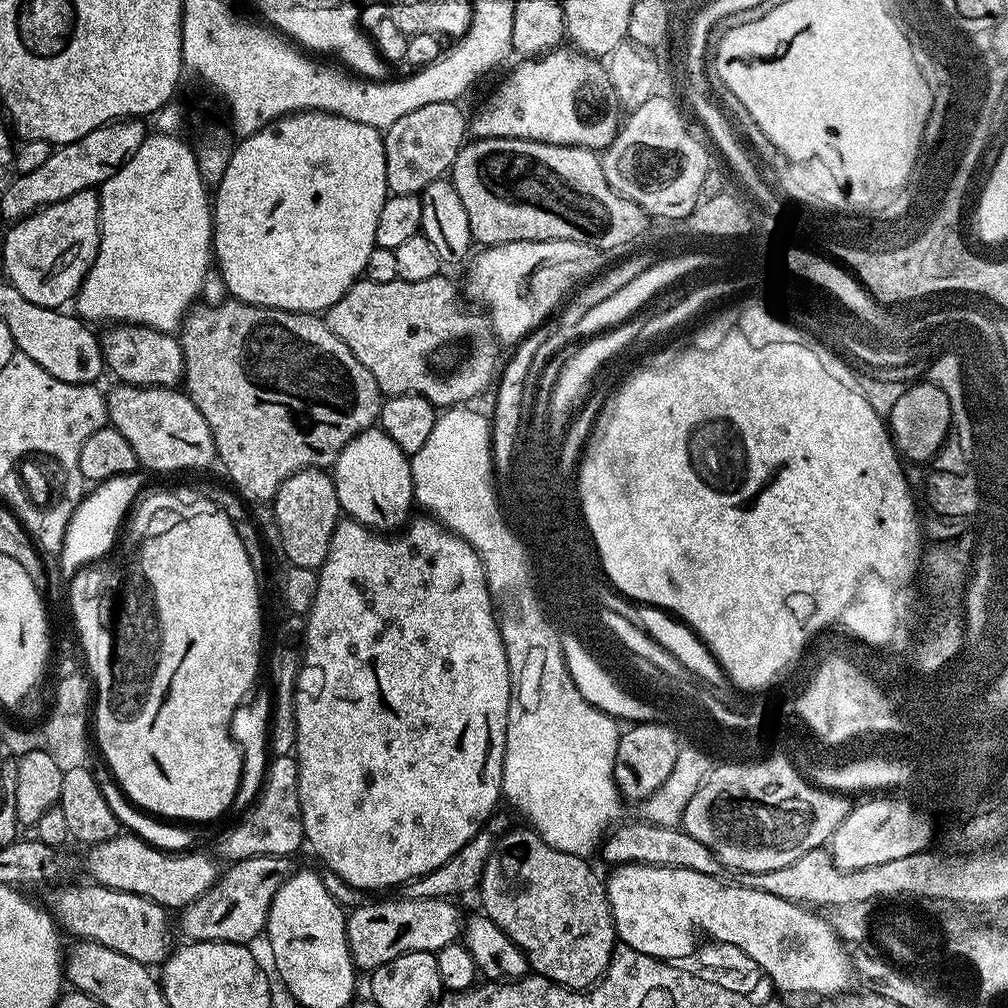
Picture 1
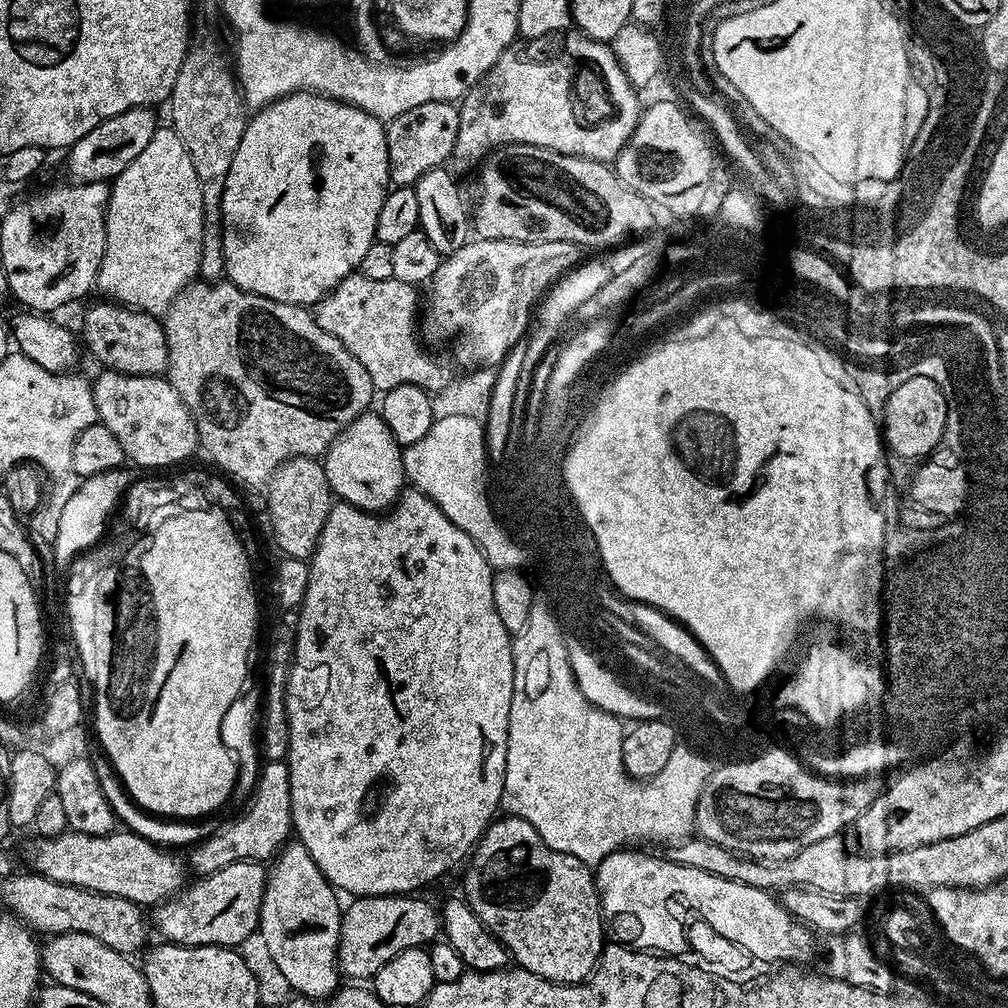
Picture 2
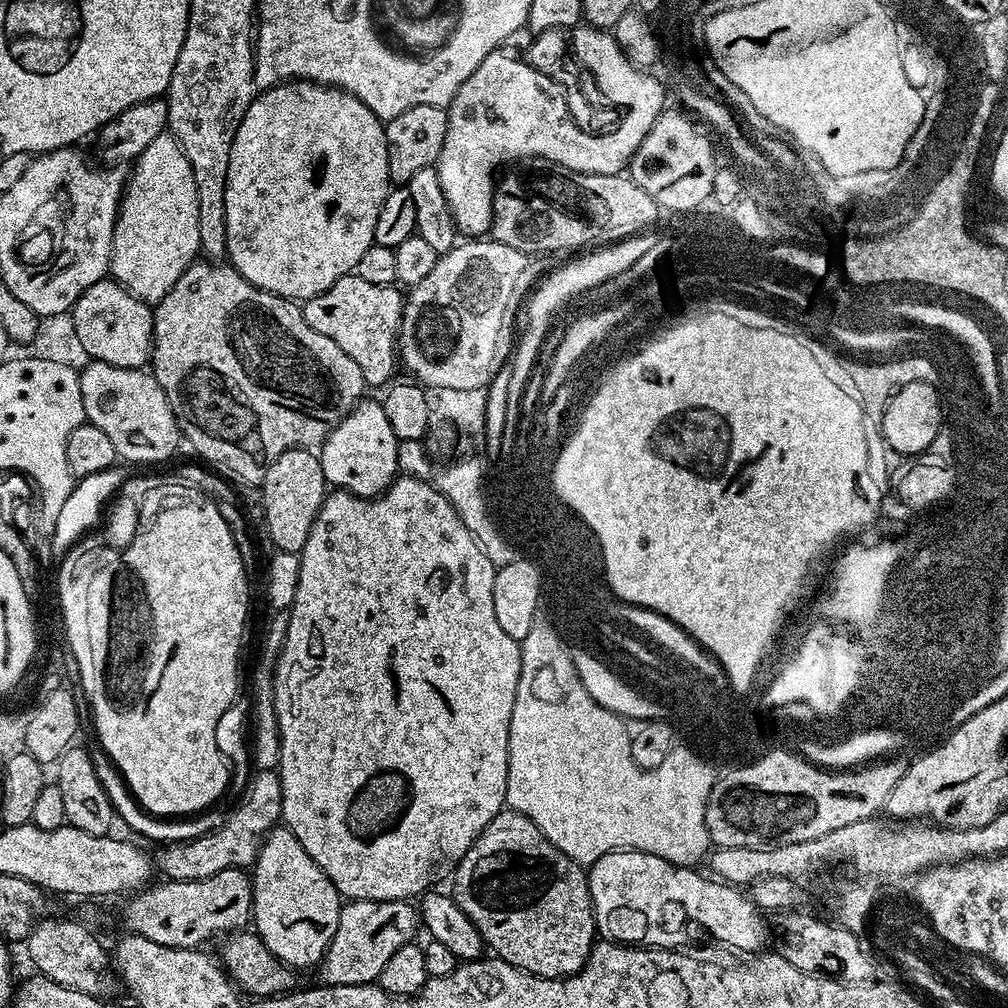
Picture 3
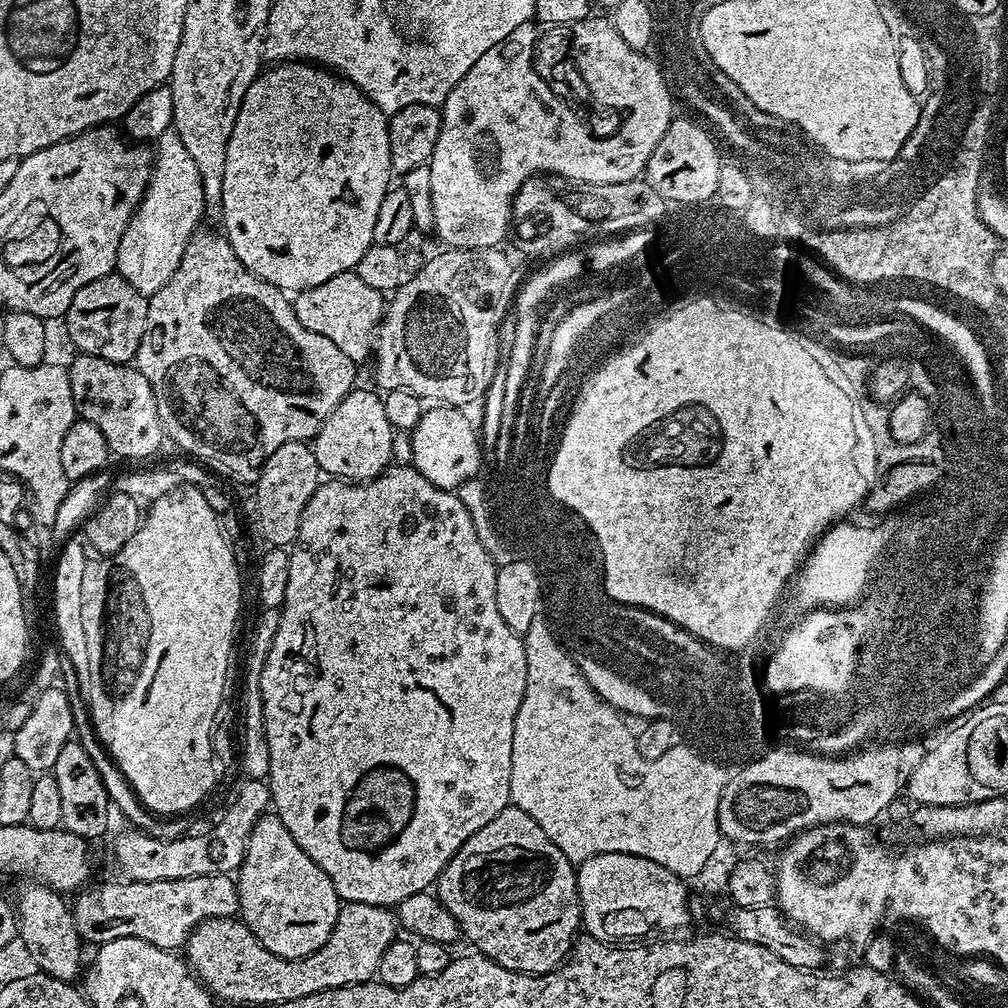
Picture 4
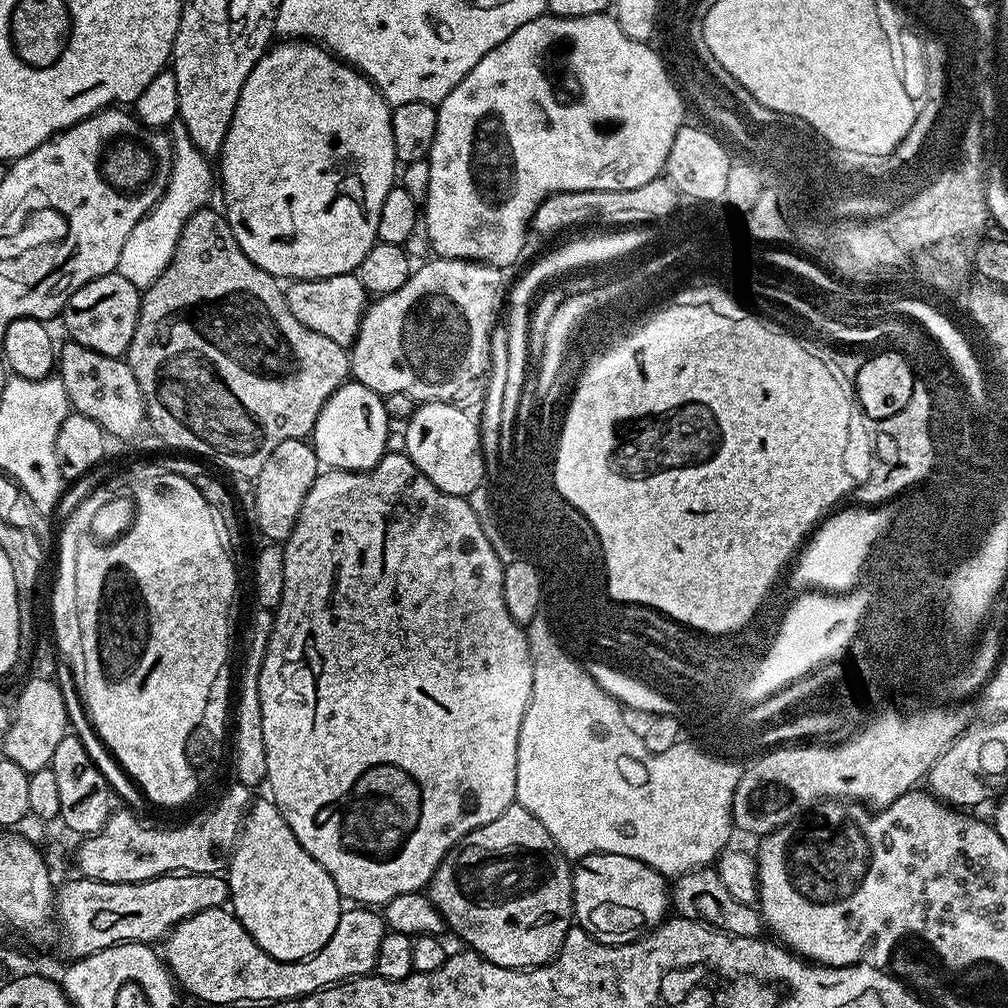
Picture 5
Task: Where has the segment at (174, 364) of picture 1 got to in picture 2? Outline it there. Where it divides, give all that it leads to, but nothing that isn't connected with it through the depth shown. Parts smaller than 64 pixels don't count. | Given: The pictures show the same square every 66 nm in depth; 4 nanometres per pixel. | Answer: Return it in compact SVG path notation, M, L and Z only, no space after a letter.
M100 302L104 304L96 304L88 313L84 316L84 336L82 332L82 340L86 345L88 343L88 348L92 351L92 356L96 360L101 360L104 363L103 367L105 369L111 370L113 372L124 372L128 376L159 376L165 371L168 367L168 347L166 346L166 334L164 333L163 323L157 317L150 316L146 312L141 312L135 308L127 307L123 304L118 304L115 302Z

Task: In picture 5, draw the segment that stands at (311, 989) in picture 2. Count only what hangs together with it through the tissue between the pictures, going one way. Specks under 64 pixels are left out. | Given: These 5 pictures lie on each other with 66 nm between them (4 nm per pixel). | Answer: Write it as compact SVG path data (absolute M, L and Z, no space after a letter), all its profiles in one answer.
M271 799L259 800L249 807L240 834L236 837L236 847L226 865L230 911L242 922L254 942L266 950L266 954L279 960L304 960L330 942L330 934L334 934L334 926L338 926L342 897L330 874L326 874L319 862L300 845L280 809Z

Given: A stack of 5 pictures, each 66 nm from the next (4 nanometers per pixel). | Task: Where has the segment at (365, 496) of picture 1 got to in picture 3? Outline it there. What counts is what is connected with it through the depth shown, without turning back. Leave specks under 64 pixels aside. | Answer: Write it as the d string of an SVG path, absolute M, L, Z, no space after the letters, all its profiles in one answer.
M361 399L337 422L319 445L318 455L324 479L333 489L371 498L384 492L398 475L398 441L394 430L390 430L383 403L379 399L368 399Z

